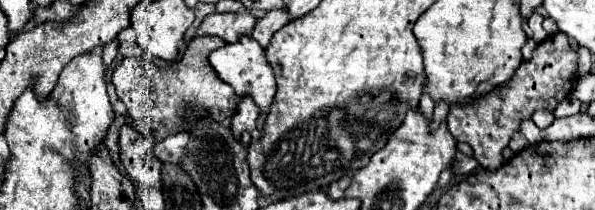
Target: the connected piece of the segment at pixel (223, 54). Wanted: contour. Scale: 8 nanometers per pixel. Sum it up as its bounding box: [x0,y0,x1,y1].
[210,35,276,125]

